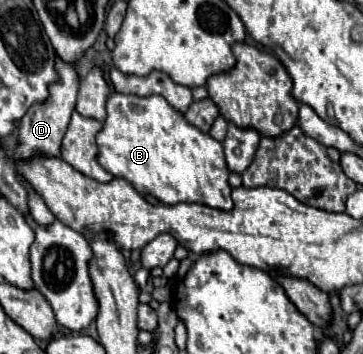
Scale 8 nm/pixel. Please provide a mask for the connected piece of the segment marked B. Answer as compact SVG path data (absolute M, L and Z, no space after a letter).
M111 93L107 99L107 119L103 123L103 131L97 135L99 145L99 163L115 177L127 179L141 195L153 195L165 205L177 203L199 203L221 211L231 211L235 205L231 199L229 185L229 167L223 155L223 147L219 141L201 133L197 127L189 125L185 117L175 111L161 95L137 97L125 93Z

